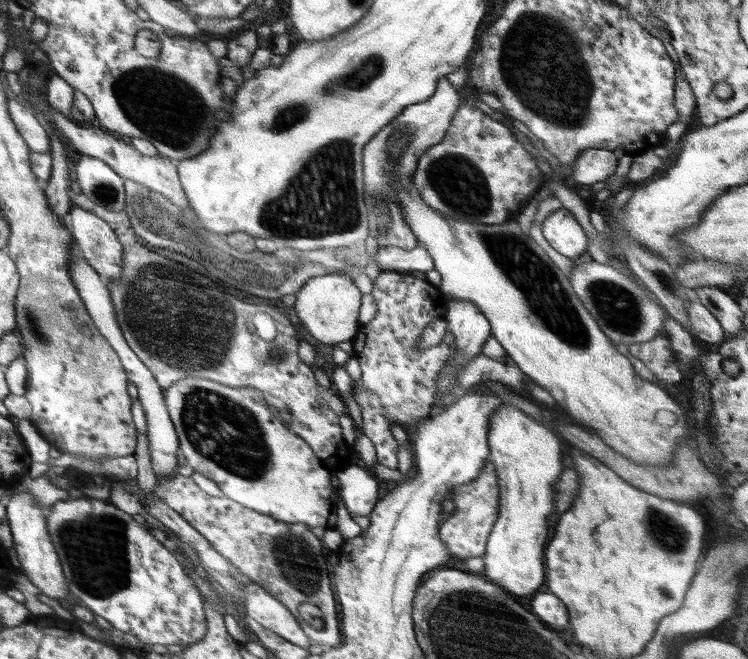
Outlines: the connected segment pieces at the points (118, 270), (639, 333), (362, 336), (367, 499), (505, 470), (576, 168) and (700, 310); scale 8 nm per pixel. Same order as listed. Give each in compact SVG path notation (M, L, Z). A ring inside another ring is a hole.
M72 206L67 213L68 229L73 235L79 253L87 264L104 280L120 280L122 276L123 246L110 225L97 214L84 210L82 207Z
M578 260L572 268L569 280L574 293L583 302L584 309L596 321L600 331L615 345L638 344L657 338L658 331L664 327L662 307L646 296L628 276L624 276L610 265L598 264L596 261Z
M384 270L373 284L374 289L369 298L376 303L378 312L370 322L360 325L357 334L350 341L354 347L352 357L362 356L362 375L360 380L353 381L352 394L362 412L363 434L370 438L376 449L377 463L396 469L399 444L393 437L391 426L401 424L407 428L430 415L430 409L439 400L439 374L449 364L453 354L457 353L457 348L450 332L446 332L442 342L434 348L416 348L420 335L428 324L444 318L447 313L450 300L440 287L432 286L427 280L418 280L411 273Z
M361 463L334 472L341 484L341 500L351 516L369 516L379 501L374 472Z
M500 402L489 420L488 446L488 463L493 465L499 480L500 500L499 515L482 556L482 577L506 592L526 596L544 584L547 517L554 513L553 486L565 470L562 465L564 446L544 424L504 402Z
M589 149L575 160L572 171L578 184L596 188L614 174L618 164L613 151Z
M690 302L686 312L694 338L710 344L722 344L727 340L718 319L701 303Z

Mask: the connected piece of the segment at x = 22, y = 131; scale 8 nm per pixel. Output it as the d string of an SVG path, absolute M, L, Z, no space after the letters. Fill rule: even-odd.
M14 99L6 101L7 111L12 122L17 126L17 133L26 141L29 150L50 152L51 142L43 123L37 119L36 112Z

